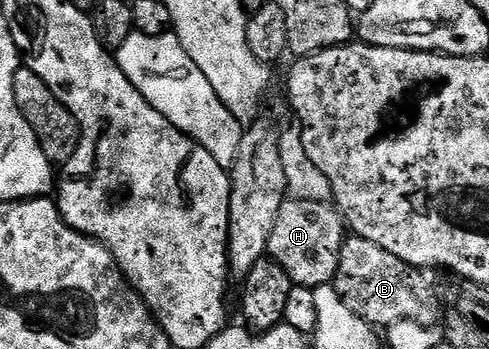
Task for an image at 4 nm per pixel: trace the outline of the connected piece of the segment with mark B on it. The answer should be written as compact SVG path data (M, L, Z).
M355 235L345 236L334 282L342 303L373 327L387 327L399 321L435 326L441 320L440 297L425 270L390 255L378 243Z

